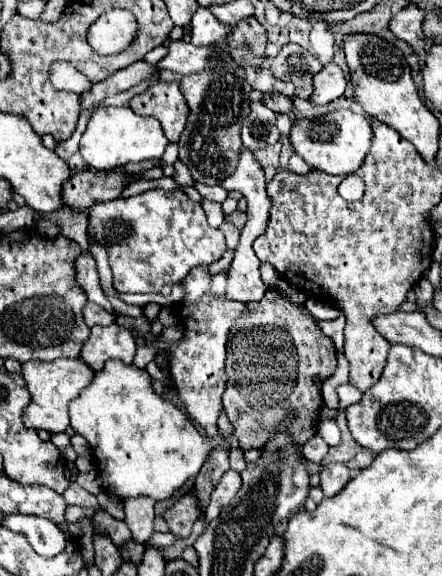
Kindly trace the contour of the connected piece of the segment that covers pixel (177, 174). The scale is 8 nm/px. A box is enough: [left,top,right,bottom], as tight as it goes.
[173,160,193,188]

